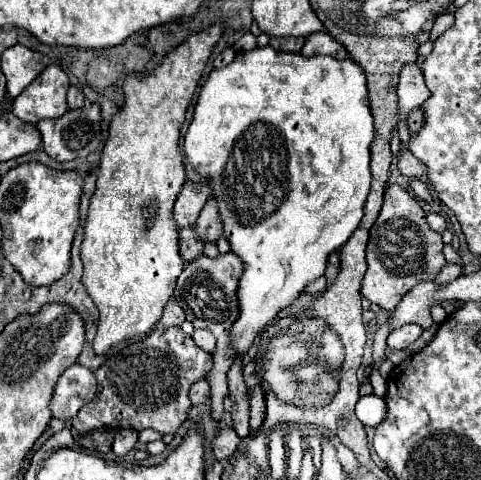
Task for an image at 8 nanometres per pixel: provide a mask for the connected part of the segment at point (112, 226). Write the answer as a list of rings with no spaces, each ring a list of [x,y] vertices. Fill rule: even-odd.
[[[218,22],[218,24],[212,24],[210,28],[198,32],[198,34],[192,34],[186,42],[182,42],[180,46],[172,48],[164,58],[162,62],[156,66],[156,70],[152,72],[152,76],[134,76],[130,74],[126,80],[124,80],[124,106],[118,110],[118,114],[112,116],[112,122],[110,122],[110,128],[108,128],[108,140],[104,144],[104,150],[102,150],[102,156],[100,156],[100,164],[98,164],[98,184],[96,184],[96,190],[90,198],[90,208],[88,208],[88,220],[84,224],[84,240],[82,240],[82,248],[80,248],[80,258],[82,258],[82,264],[84,264],[84,276],[82,276],[82,282],[90,294],[90,298],[94,300],[94,304],[98,306],[100,310],[100,322],[98,322],[98,334],[94,338],[94,352],[96,354],[102,354],[106,352],[110,346],[126,340],[126,338],[132,338],[132,336],[138,336],[138,334],[148,334],[156,322],[160,320],[162,316],[162,308],[164,304],[172,298],[172,292],[176,288],[176,278],[180,276],[180,272],[184,270],[184,260],[178,252],[178,226],[176,226],[176,220],[172,218],[172,210],[174,210],[174,202],[182,190],[182,184],[186,182],[186,166],[184,166],[184,158],[182,158],[182,152],[178,148],[178,142],[180,142],[180,130],[182,130],[182,124],[186,120],[186,110],[192,102],[192,96],[198,88],[198,82],[204,74],[204,66],[212,54],[212,48],[216,46],[216,42],[220,40],[222,36],[222,30],[224,30],[224,24]]]

